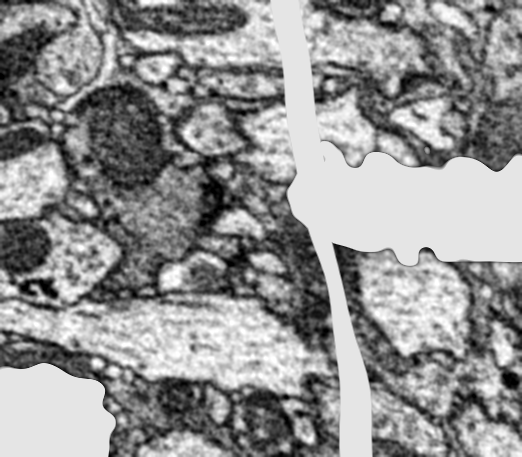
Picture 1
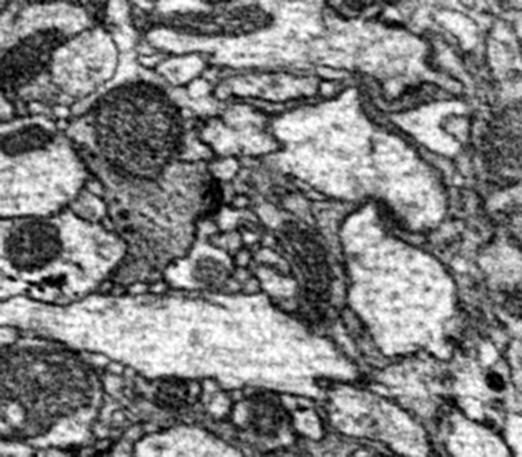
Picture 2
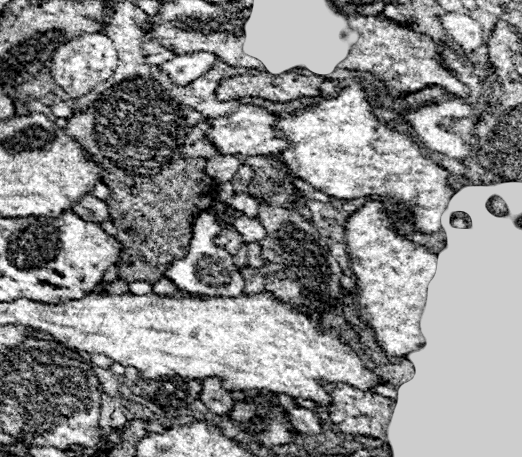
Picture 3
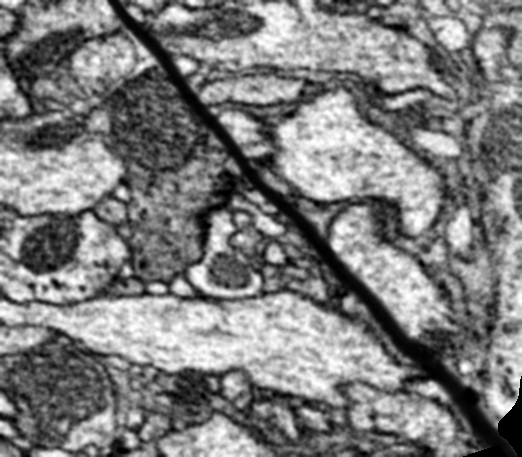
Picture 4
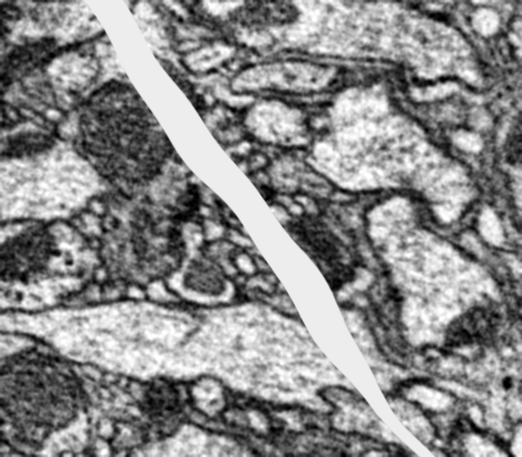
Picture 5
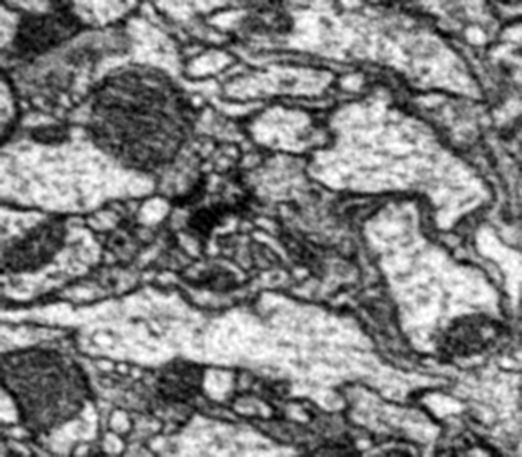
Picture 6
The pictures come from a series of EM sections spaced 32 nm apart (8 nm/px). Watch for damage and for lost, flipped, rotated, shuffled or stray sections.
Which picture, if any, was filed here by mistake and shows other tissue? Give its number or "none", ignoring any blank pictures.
none

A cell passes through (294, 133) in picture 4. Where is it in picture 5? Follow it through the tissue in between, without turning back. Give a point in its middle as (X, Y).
(360, 144)

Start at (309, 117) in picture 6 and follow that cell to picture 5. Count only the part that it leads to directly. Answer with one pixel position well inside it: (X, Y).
(276, 123)

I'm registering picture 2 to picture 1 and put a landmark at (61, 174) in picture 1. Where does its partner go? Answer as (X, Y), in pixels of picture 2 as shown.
(69, 170)

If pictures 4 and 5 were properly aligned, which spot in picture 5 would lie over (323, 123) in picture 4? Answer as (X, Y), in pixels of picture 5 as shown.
(350, 115)

